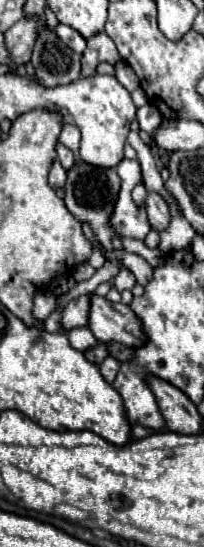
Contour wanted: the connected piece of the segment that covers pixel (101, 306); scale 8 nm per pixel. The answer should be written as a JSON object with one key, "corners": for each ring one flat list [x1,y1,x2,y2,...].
{"corners":[[95,292,89,294,89,330,97,340,119,342,125,346,145,344,145,334,135,312,125,304,109,302]]}

